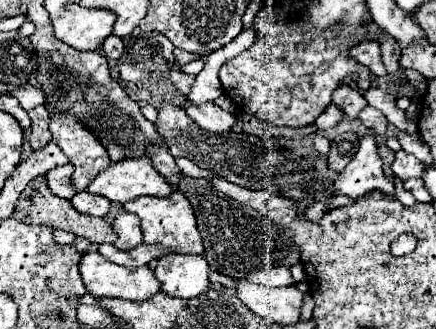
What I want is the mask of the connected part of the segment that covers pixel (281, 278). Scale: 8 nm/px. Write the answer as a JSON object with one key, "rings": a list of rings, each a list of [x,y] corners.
{"rings":[[[278,266],[278,268],[268,268],[268,270],[260,270],[248,276],[250,282],[262,284],[262,286],[292,286],[292,274],[290,274],[290,266]]]}

